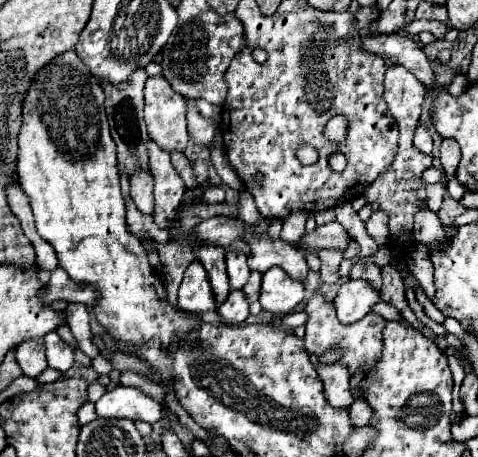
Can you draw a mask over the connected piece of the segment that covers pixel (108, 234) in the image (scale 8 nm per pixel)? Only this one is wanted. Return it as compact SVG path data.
M74 50L56 56L34 78L32 88L24 100L22 128L18 136L18 184L30 198L36 230L52 244L58 254L60 266L68 276L80 284L88 284L96 292L96 304L92 306L96 320L104 330L124 344L146 344L160 340L162 348L170 348L172 338L186 338L198 332L202 320L190 312L172 306L166 300L166 286L162 278L152 270L146 250L136 234L126 224L126 204L120 194L120 176L116 168L116 144L108 130L108 118L104 112L104 90L100 82L88 72L84 62Z

